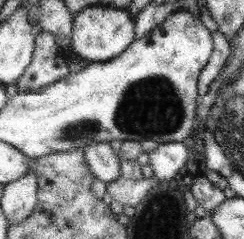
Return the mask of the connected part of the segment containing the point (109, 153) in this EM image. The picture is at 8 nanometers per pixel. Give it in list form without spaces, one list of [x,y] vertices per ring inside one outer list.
[[[94,142],[84,148],[87,162],[99,180],[108,184],[122,176],[122,159],[110,142]]]

